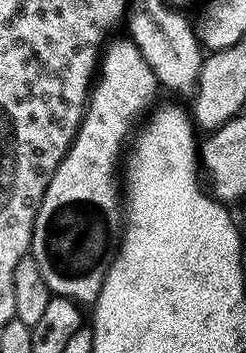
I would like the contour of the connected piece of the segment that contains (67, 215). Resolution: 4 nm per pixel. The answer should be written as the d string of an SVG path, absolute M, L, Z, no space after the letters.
M127 37L124 39L114 38L108 42L104 48L104 52L100 58L100 65L97 69L97 80L92 84L90 97L88 99L86 112L83 115L82 123L78 127L75 134L73 145L66 151L65 157L62 158L61 164L54 170L53 177L50 178L49 185L42 197L42 203L38 207L37 217L34 218L34 231L31 238L31 254L38 263L38 268L41 271L41 277L45 280L45 285L49 286L51 293L58 298L72 299L81 305L94 304L97 296L100 295L101 285L104 284L104 277L107 276L107 271L111 267L111 262L114 259L115 252L118 250L119 241L122 238L122 224L123 224L123 205L121 202L121 189L117 178L117 171L115 175L115 165L121 159L123 148L121 145L128 140L132 134L135 124L134 121L138 119L139 115L146 114L146 111L156 102L154 101L157 91L161 89L161 84L158 82L149 63L145 61L141 51L134 44L134 42Z

